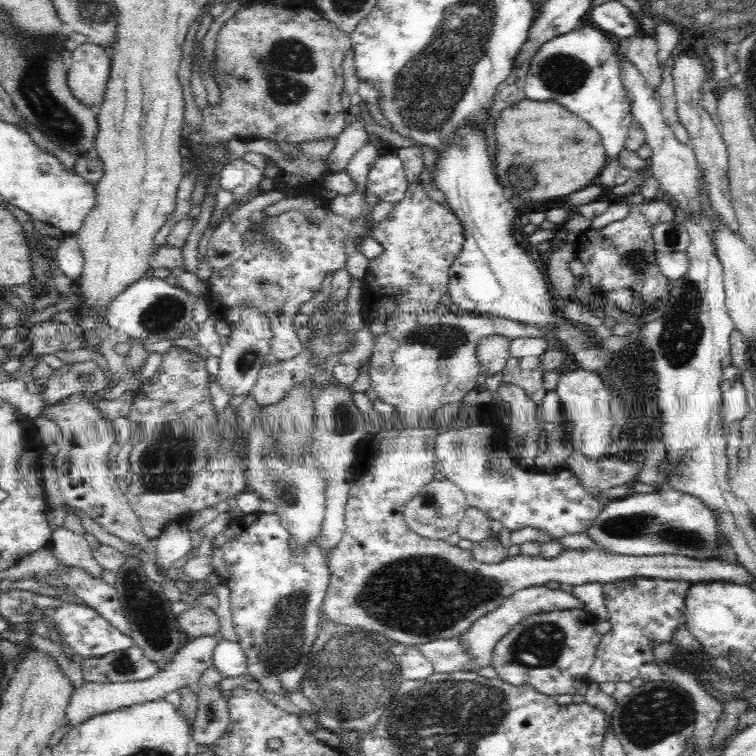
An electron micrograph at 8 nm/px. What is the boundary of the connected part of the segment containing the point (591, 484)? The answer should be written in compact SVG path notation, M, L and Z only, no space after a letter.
M572 450L567 458L566 468L578 478L587 491L596 496L607 493L610 488L629 485L637 478L638 470L645 458L640 455L633 464L624 464L617 459L590 460L587 456Z

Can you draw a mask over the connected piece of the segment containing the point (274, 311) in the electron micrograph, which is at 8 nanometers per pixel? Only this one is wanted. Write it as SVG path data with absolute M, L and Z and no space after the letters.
M284 212L270 226L272 240L282 244L286 254L262 252L258 246L246 244L246 252L227 270L212 274L210 278L210 296L207 299L209 312L216 318L227 320L231 326L240 322L241 302L255 306L266 317L272 336L269 340L269 352L276 356L277 362L286 362L296 358L303 350L298 329L292 327L292 317L298 314L301 302L310 300L321 290L322 280L342 271L346 264L344 238L350 236L356 240L366 234L366 218L360 222L348 222L341 216L330 214L326 222L318 226L308 226L306 218L298 212Z

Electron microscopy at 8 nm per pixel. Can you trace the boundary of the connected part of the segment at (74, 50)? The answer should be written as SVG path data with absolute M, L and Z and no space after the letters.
M89 41L72 46L68 64L66 81L71 93L89 109L98 108L111 74L111 61L104 47Z

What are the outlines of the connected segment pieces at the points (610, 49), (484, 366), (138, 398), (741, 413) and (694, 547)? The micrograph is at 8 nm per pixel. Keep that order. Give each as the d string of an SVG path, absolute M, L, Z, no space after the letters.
M593 25L572 30L542 44L530 62L523 82L526 99L556 102L592 124L606 146L606 165L625 149L626 138L635 122L622 81L623 68L617 56L617 45L614 39Z
M490 335L479 340L476 352L482 374L491 376L499 370L504 370L508 360L512 357L510 342L512 339L503 338L500 335Z
M172 345L164 354L162 362L157 370L157 372L143 382L143 385L135 392L135 397L129 413L127 414L128 420L132 422L132 438L131 442L133 444L133 451L130 454L130 470L134 473L132 478L132 484L126 488L124 495L126 496L129 506L132 508L134 515L138 518L142 531L151 539L157 539L158 536L163 532L163 529L168 523L182 523L186 521L188 517L194 513L204 510L206 508L213 508L217 503L226 501L236 495L239 495L240 492L246 490L247 481L245 476L245 470L242 470L242 466L238 464L238 452L236 452L236 446L232 446L232 450L224 452L220 446L218 446L218 432L216 432L216 416L212 412L212 402L208 400L208 391L209 391L209 382L208 376L206 376L206 363L202 362L198 355L190 354L190 351L184 347L179 347Z
M730 363L725 366L720 391L722 391L720 415L722 415L724 428L726 428L729 422L743 419L748 412L746 389L742 383L742 369L736 364Z
M662 489L657 493L628 494L628 498L611 499L606 506L602 506L599 515L586 528L586 535L590 537L593 548L618 556L654 556L654 555L682 555L693 559L716 559L714 551L717 549L717 534L719 532L719 514L715 510L706 509L692 494L680 493L679 490Z

